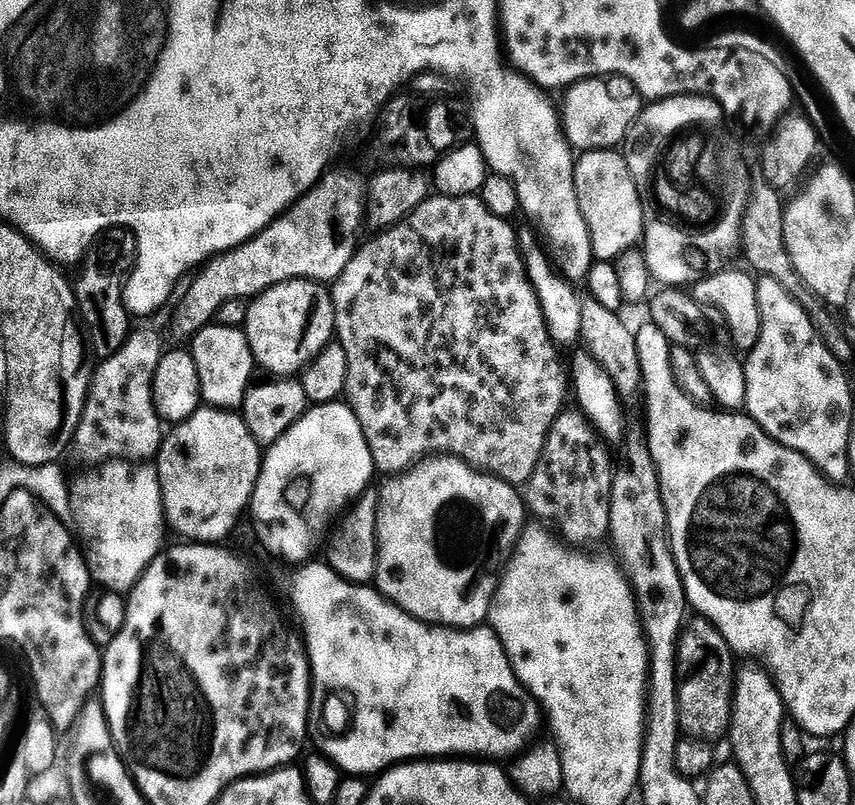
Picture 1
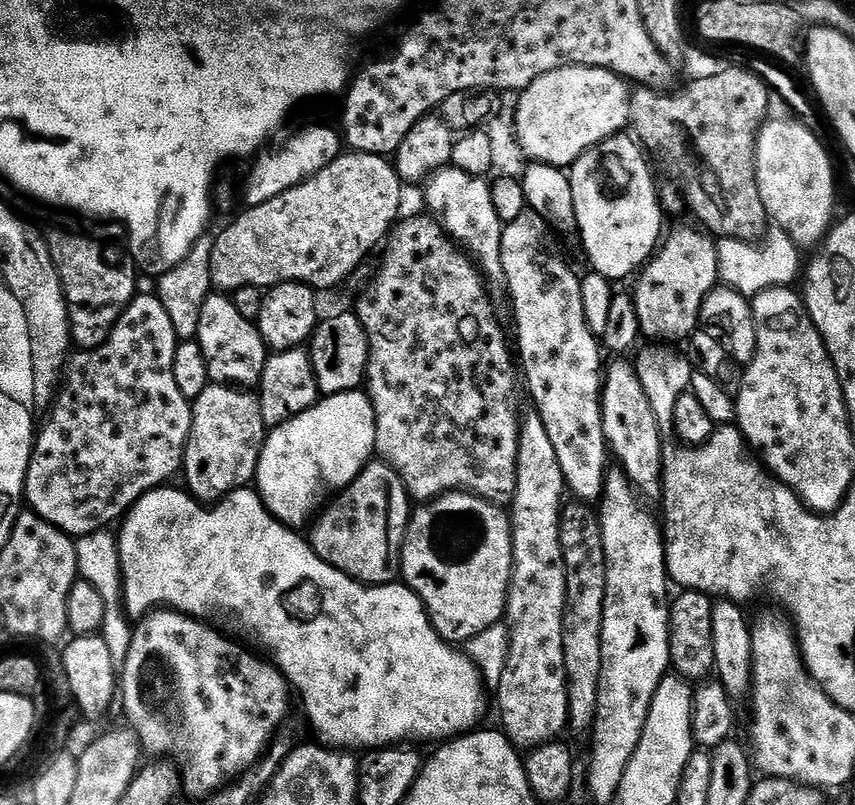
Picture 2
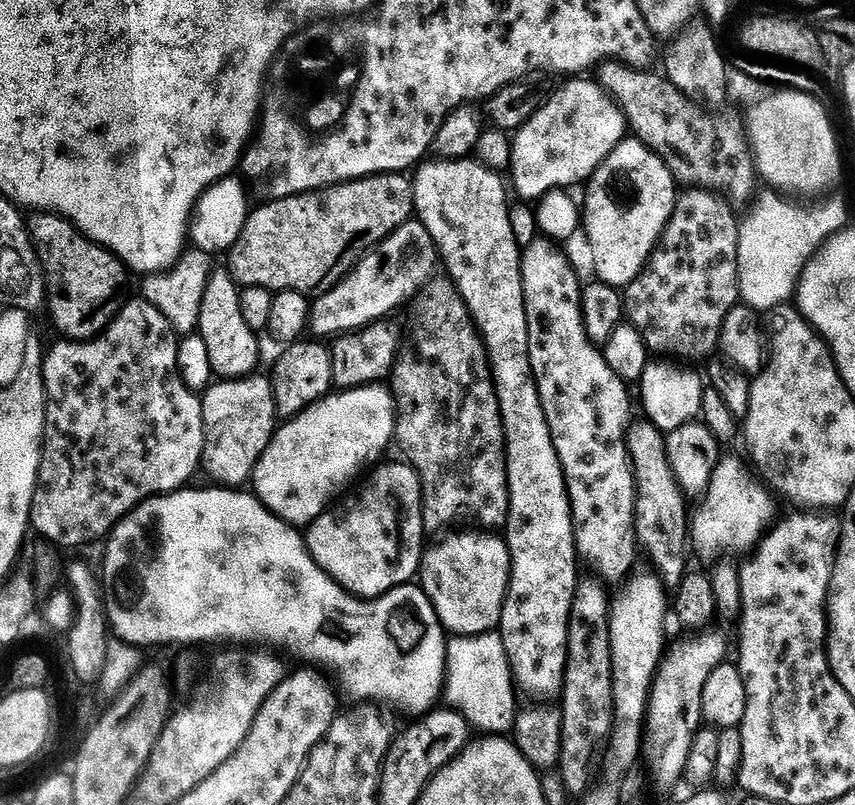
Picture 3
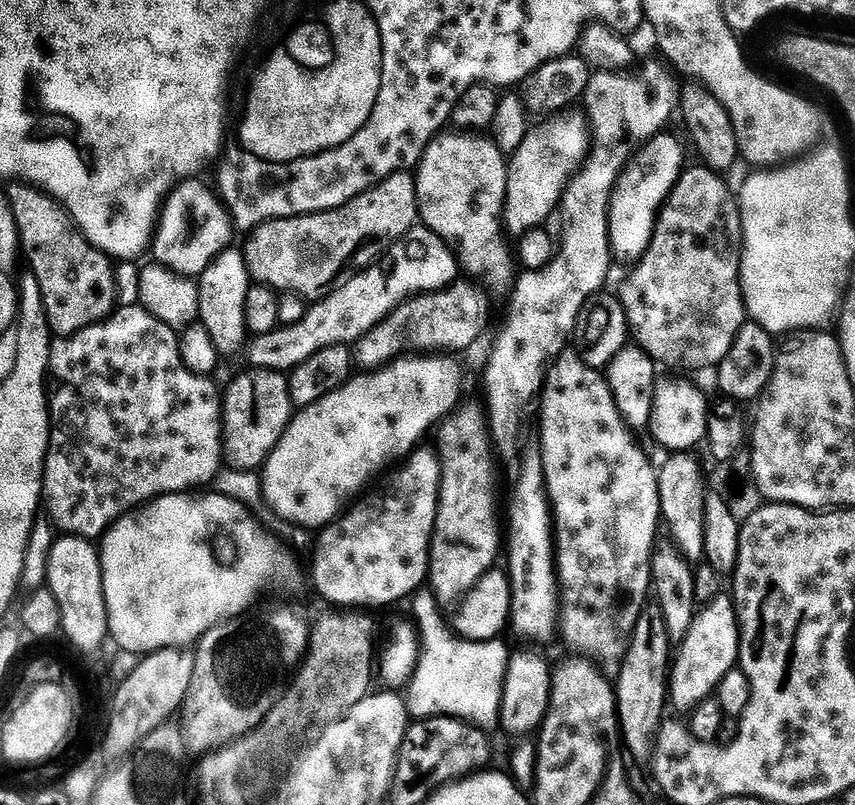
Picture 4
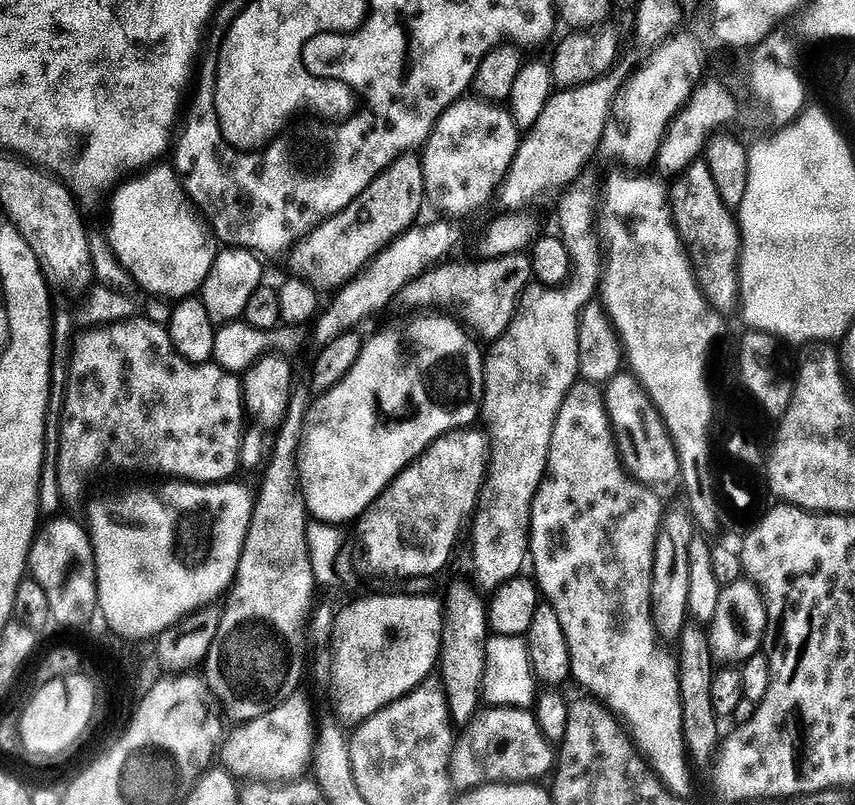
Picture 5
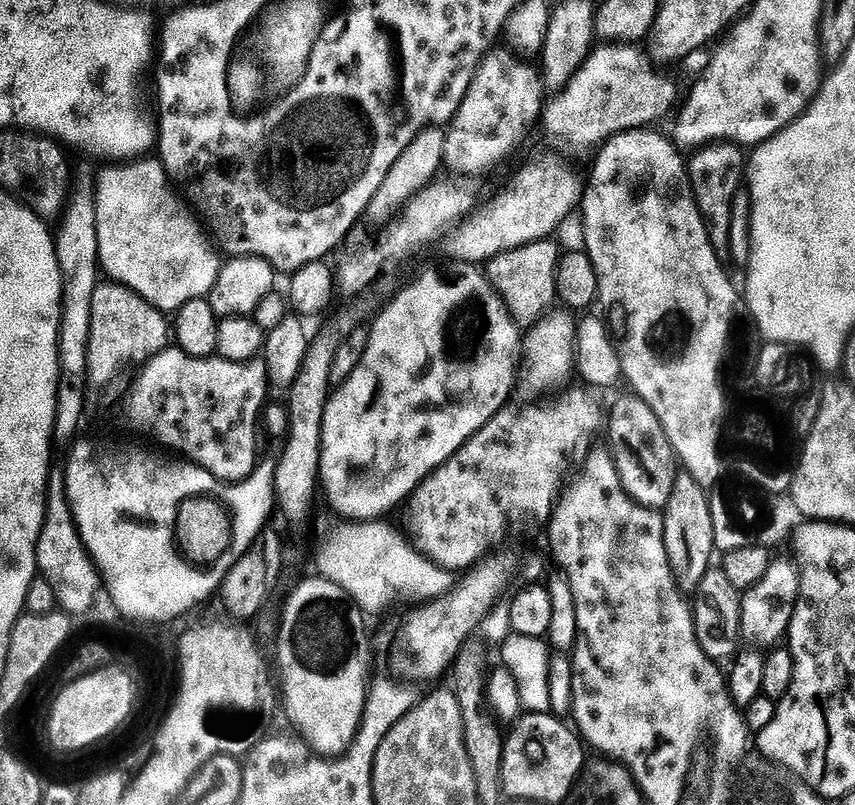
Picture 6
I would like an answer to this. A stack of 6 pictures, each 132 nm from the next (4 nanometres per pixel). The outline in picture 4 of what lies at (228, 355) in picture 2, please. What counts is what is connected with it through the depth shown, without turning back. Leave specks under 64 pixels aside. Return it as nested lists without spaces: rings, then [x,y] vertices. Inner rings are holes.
[[[234,250],[220,252],[210,262],[205,272],[198,277],[200,292],[198,320],[210,334],[216,351],[221,354],[234,352],[240,346],[242,348],[245,345],[246,339],[244,340],[244,335],[248,332],[248,284],[250,285],[248,267],[244,261],[243,251],[240,250],[236,250],[236,252]]]

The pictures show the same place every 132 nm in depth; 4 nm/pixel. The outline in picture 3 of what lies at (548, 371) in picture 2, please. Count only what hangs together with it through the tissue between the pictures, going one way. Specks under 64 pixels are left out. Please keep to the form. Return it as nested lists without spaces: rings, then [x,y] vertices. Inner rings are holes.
[[[538,238],[529,248],[523,249],[520,257],[524,309],[528,319],[528,357],[540,405],[552,435],[552,445],[564,472],[568,502],[572,504],[576,555],[583,563],[585,560],[606,583],[623,585],[633,575],[636,552],[638,556],[636,476],[628,456],[629,387],[614,374],[614,370],[610,370],[603,351],[588,341],[580,305],[582,280],[576,277],[567,254],[560,248],[563,247],[547,238]]]

